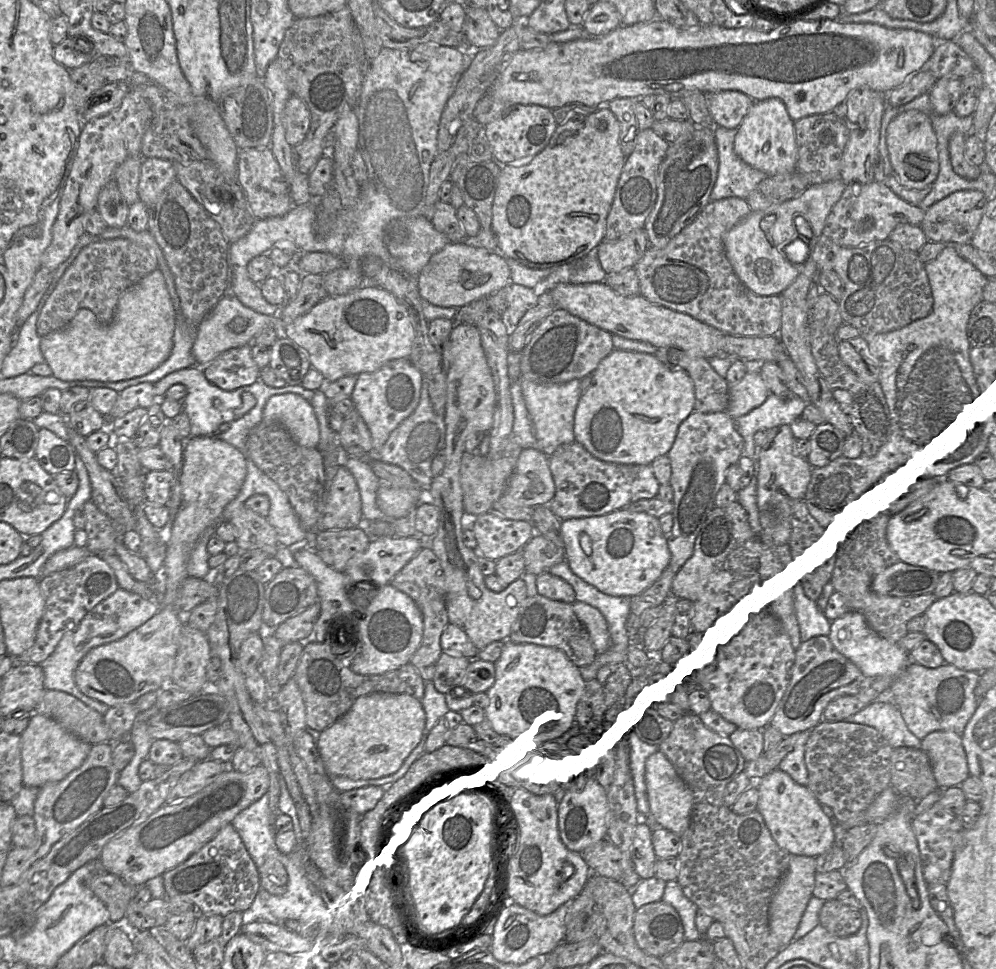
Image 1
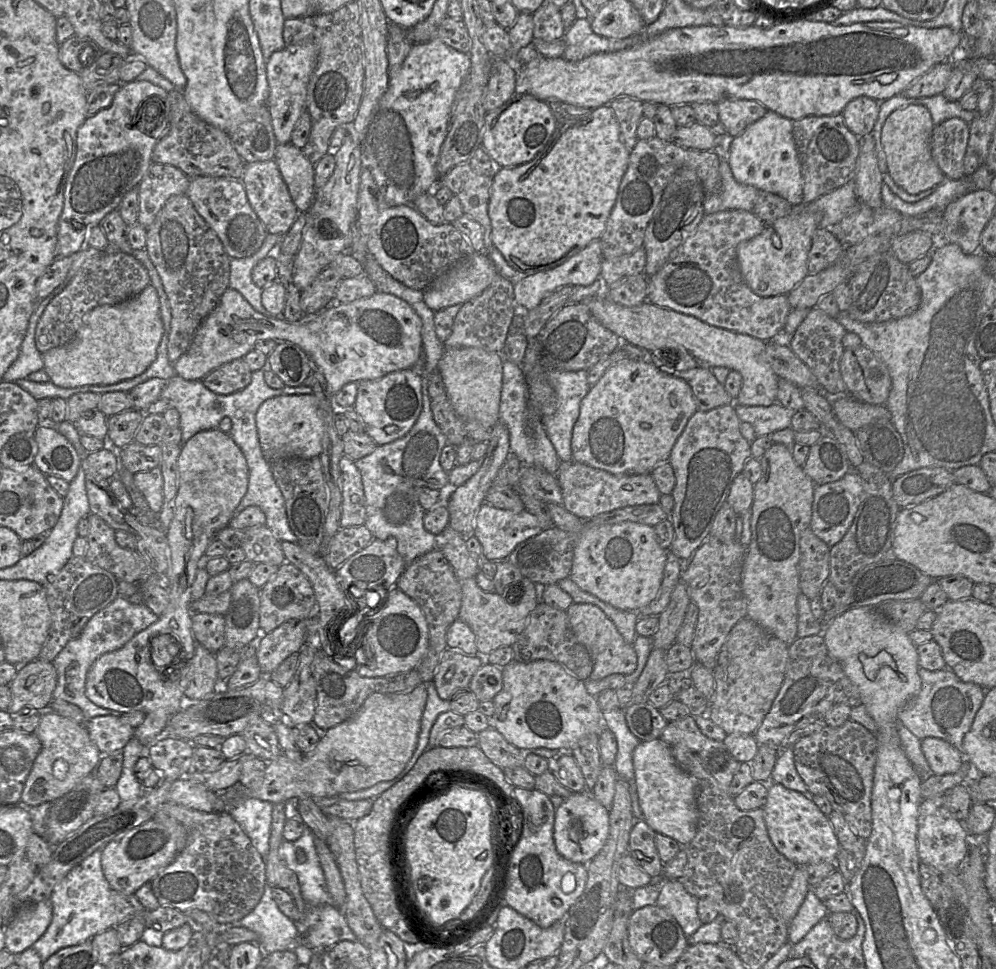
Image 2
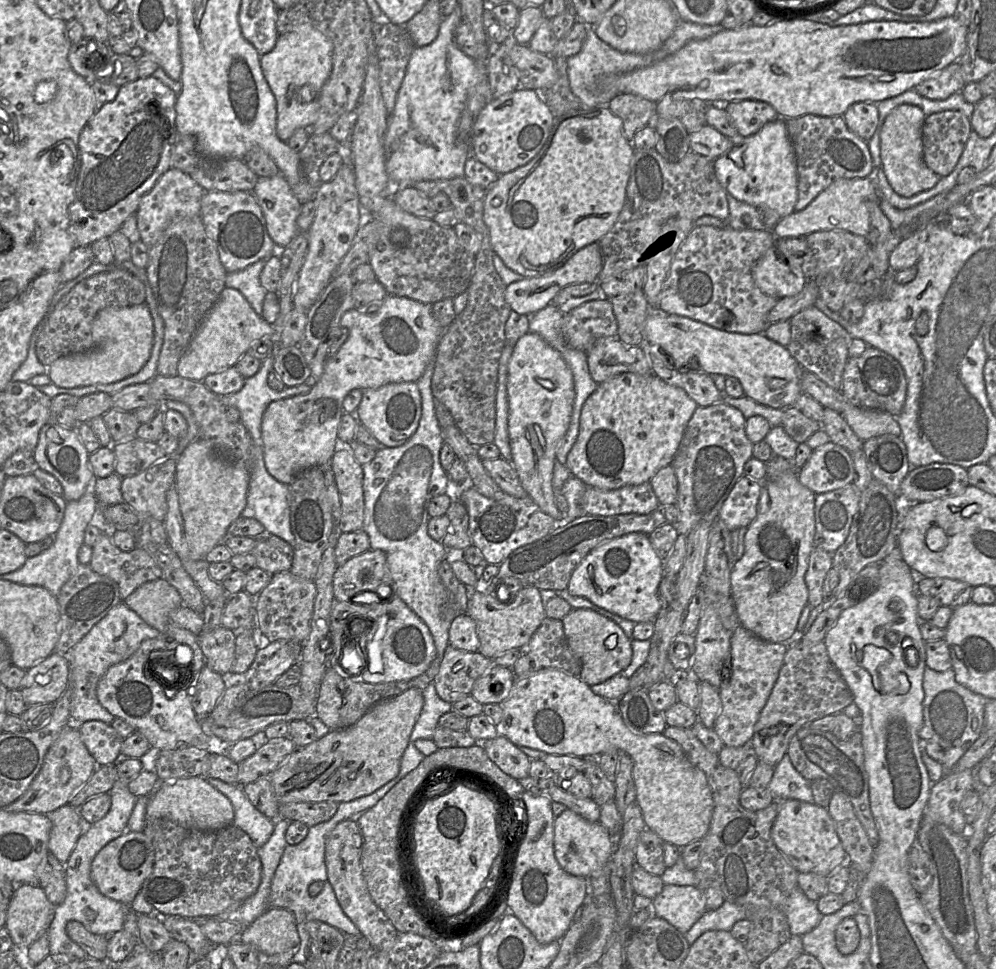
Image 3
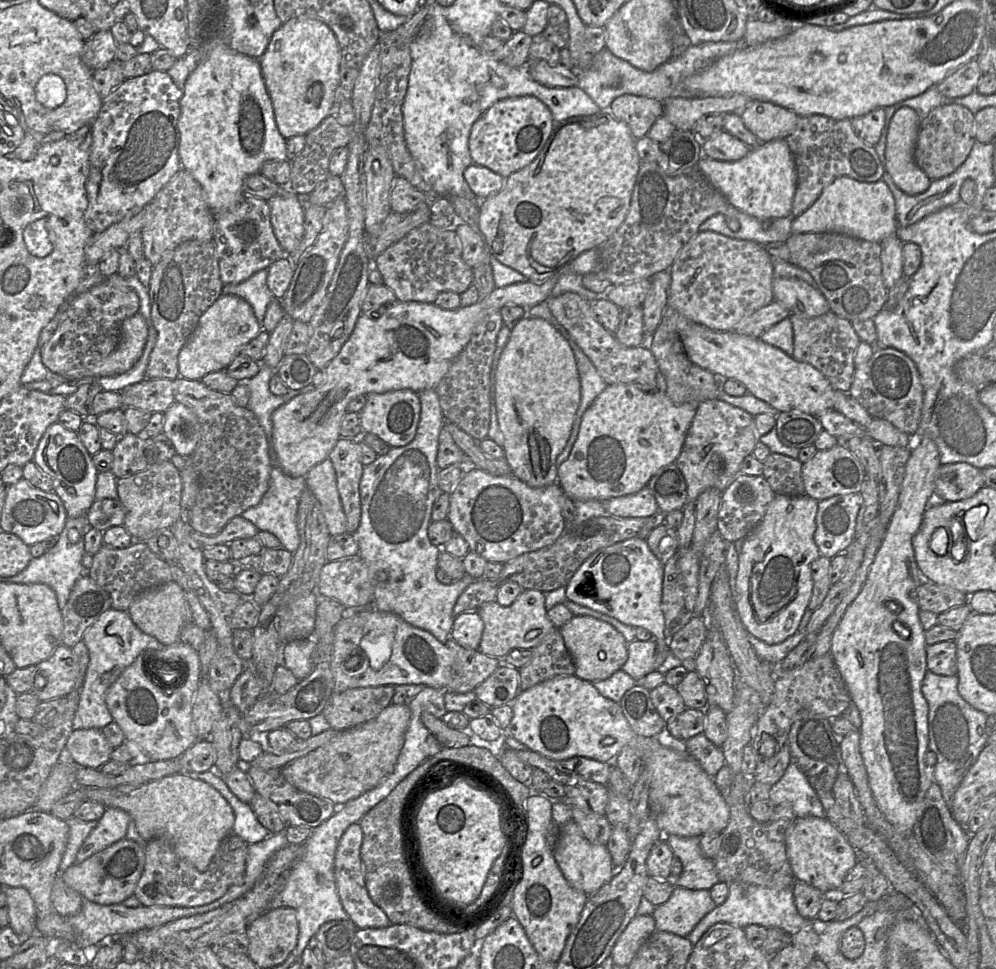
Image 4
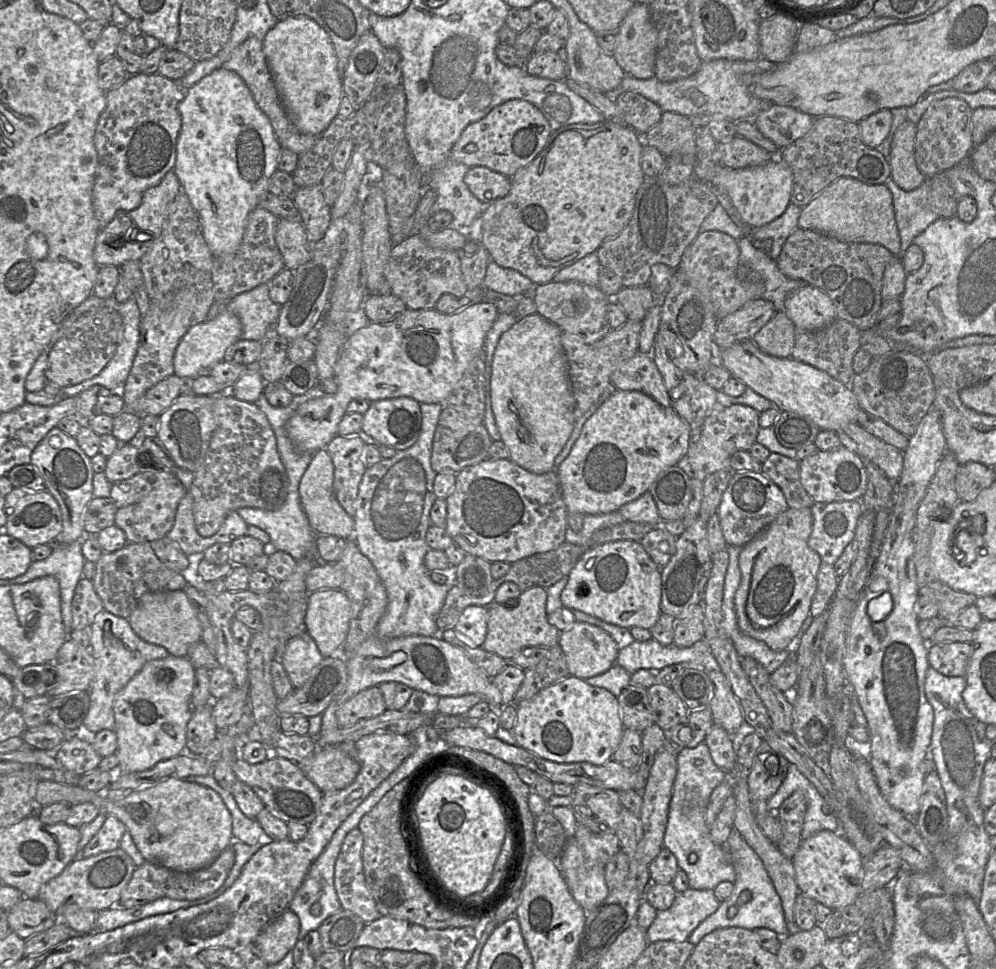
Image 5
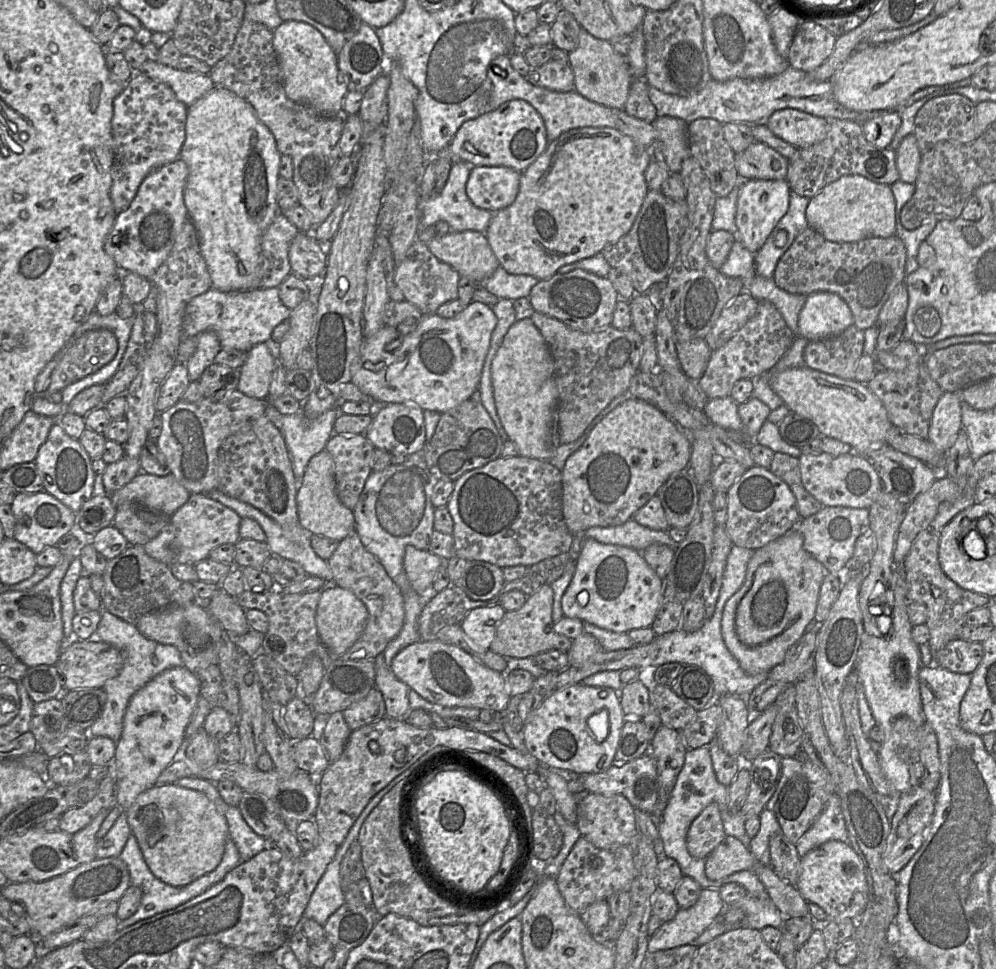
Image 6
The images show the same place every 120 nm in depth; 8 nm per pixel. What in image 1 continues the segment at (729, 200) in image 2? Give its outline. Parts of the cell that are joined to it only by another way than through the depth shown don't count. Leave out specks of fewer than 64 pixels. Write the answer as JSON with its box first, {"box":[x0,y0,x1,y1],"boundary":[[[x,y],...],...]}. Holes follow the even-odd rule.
{"box":[710,126,768,201],"boundary":[[[721,126],[713,128],[718,156],[716,182],[710,194],[711,201],[729,197],[746,199],[755,187],[768,175],[740,159],[734,152],[737,129]]]}

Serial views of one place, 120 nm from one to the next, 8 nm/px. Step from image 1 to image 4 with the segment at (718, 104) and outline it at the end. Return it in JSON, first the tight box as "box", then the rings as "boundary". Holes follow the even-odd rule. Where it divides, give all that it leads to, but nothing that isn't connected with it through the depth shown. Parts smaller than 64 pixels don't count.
{"box":[740,101,800,143],"boundary":[[[752,101],[740,114],[745,127],[764,143],[785,139],[800,118],[795,113],[770,102]]]}

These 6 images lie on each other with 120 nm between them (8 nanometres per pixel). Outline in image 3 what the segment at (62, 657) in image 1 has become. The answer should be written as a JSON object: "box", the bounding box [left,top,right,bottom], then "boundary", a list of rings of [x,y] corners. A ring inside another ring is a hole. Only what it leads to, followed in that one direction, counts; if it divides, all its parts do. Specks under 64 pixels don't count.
{"box":[64,602,161,725],"boundary":[[[120,602],[96,623],[91,630],[64,655],[69,664],[69,687],[71,688],[70,720],[81,725],[89,720],[111,724],[114,716],[97,699],[97,685],[107,670],[127,660],[147,639],[157,638],[161,633],[149,626],[137,613]]]}

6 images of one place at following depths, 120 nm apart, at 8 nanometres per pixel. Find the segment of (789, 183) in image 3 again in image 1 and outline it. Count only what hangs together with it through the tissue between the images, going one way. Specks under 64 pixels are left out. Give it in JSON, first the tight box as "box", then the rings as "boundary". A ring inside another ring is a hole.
{"box":[734,98,797,176],"boundary":[[[777,98],[755,101],[737,128],[734,152],[745,163],[768,176],[797,171],[797,144],[794,120]]]}

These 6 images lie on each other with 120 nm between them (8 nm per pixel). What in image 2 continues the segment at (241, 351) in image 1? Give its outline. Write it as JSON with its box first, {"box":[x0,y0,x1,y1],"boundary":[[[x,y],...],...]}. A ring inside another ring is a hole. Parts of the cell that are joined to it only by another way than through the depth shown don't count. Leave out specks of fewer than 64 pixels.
{"box":[202,358,251,395],"boundary":[[[239,358],[213,370],[202,379],[202,382],[214,393],[229,395],[248,386],[251,375],[248,365],[243,358]]]}

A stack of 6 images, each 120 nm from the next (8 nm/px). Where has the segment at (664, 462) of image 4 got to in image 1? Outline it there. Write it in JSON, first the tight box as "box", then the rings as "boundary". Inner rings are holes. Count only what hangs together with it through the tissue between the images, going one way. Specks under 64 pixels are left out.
{"box":[575,349,695,465],"boundary":[[[614,349],[592,372],[592,382],[581,395],[575,417],[575,442],[595,458],[609,463],[650,465],[672,448],[681,423],[695,411],[694,382],[683,369],[671,369],[655,355]]]}

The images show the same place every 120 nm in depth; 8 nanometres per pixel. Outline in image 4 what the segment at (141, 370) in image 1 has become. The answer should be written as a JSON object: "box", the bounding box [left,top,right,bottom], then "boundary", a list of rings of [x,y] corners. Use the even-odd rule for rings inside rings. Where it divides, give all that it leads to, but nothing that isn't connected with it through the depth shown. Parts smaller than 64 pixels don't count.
{"box":[62,312,147,380],"boundary":[[[137,312],[123,321],[119,344],[107,358],[84,369],[73,369],[62,377],[66,380],[77,380],[86,376],[107,377],[122,374],[131,369],[139,360],[147,337],[146,321]]]}

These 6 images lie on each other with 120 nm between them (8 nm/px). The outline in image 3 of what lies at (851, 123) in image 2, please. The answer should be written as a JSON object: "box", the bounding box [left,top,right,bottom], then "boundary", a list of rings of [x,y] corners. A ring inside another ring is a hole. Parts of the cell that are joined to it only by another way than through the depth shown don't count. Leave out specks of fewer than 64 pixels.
{"box":[842,102,879,141],"boundary":[[[857,102],[850,105],[842,117],[850,131],[869,141],[877,128],[879,112],[875,103]]]}

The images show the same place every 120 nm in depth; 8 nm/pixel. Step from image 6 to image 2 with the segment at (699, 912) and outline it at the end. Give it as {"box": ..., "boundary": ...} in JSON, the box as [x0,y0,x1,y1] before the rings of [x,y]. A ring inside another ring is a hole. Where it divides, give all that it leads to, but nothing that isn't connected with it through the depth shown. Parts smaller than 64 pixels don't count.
{"box":[655,879,703,938],"boundary":[[[676,879],[664,882],[655,905],[677,920],[687,938],[703,924],[697,911],[698,898],[688,893]]]}

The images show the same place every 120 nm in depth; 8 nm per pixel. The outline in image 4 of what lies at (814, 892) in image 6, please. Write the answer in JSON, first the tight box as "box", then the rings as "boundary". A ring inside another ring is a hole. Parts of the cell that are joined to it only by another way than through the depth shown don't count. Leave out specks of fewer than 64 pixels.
{"box":[786,816,861,898],"boundary":[[[813,816],[796,818],[787,830],[786,854],[795,878],[816,887],[825,893],[825,898],[838,892],[847,873],[861,856],[827,818]]]}

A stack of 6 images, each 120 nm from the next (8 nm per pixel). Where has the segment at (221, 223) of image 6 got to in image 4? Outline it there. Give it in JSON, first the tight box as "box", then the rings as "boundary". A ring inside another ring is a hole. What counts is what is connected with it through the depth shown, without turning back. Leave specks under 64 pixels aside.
{"box":[177,41,287,215],"boundary":[[[225,41],[218,42],[189,75],[179,104],[180,115],[177,126],[180,165],[202,187],[213,215],[231,209],[242,199],[244,179],[259,173],[265,161],[287,160],[286,139],[277,129],[272,102],[266,90],[259,59],[233,50]]]}

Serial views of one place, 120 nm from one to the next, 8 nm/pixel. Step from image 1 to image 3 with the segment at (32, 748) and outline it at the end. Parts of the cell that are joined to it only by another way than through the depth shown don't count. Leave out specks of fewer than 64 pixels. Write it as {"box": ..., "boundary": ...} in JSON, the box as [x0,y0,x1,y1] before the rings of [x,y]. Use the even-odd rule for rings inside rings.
{"box":[3,720,97,815],"boundary":[[[70,720],[59,737],[47,751],[42,767],[26,792],[3,810],[8,812],[30,812],[46,815],[68,804],[74,792],[93,774],[97,764],[81,740],[79,726]]]}

